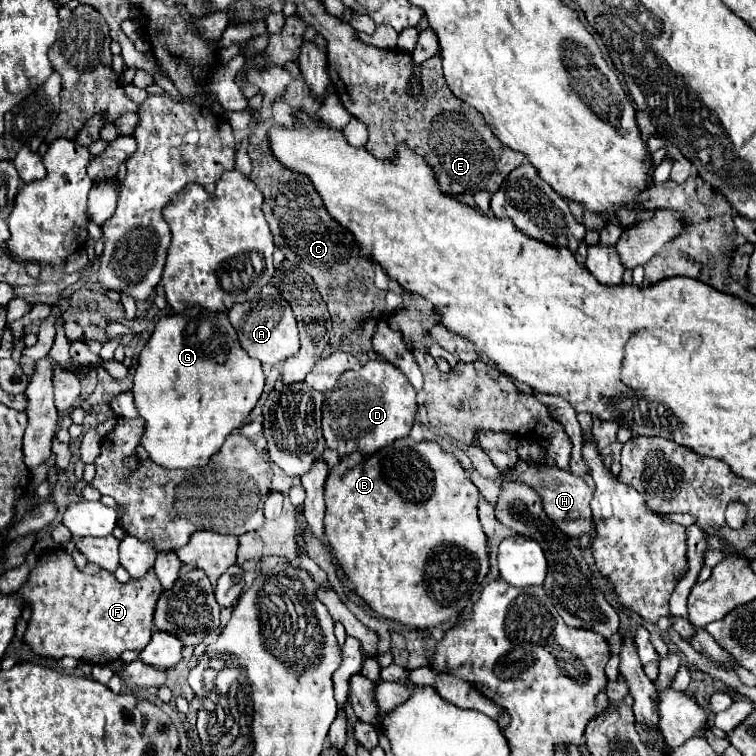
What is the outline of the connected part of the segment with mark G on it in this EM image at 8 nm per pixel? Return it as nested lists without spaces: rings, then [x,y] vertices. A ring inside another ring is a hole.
[[[188,307],[184,309],[184,313],[162,317],[156,323],[152,337],[144,345],[134,371],[132,395],[140,417],[146,421],[140,443],[148,451],[150,459],[160,467],[202,467],[214,453],[220,451],[226,437],[248,419],[262,395],[262,389],[264,373],[260,361],[248,357],[248,353],[240,347],[236,329],[230,325],[226,313],[212,313],[200,311],[198,307]]]

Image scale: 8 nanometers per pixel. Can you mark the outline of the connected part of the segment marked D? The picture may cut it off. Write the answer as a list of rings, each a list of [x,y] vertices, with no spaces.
[[[368,361],[360,371],[346,371],[334,385],[334,389],[324,393],[322,405],[322,429],[328,449],[338,451],[340,457],[360,451],[362,455],[374,455],[380,447],[394,443],[396,439],[408,437],[416,415],[416,389],[408,383],[404,373],[386,361]]]

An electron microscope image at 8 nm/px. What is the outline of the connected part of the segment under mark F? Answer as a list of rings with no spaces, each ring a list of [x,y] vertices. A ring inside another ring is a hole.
[[[54,547],[40,555],[38,565],[14,595],[26,601],[32,609],[24,643],[34,655],[50,659],[62,659],[68,655],[104,665],[118,661],[124,651],[142,651],[150,643],[152,615],[160,593],[162,585],[154,569],[148,571],[144,579],[120,583],[104,569],[96,575],[78,571],[72,557],[64,549]]]

